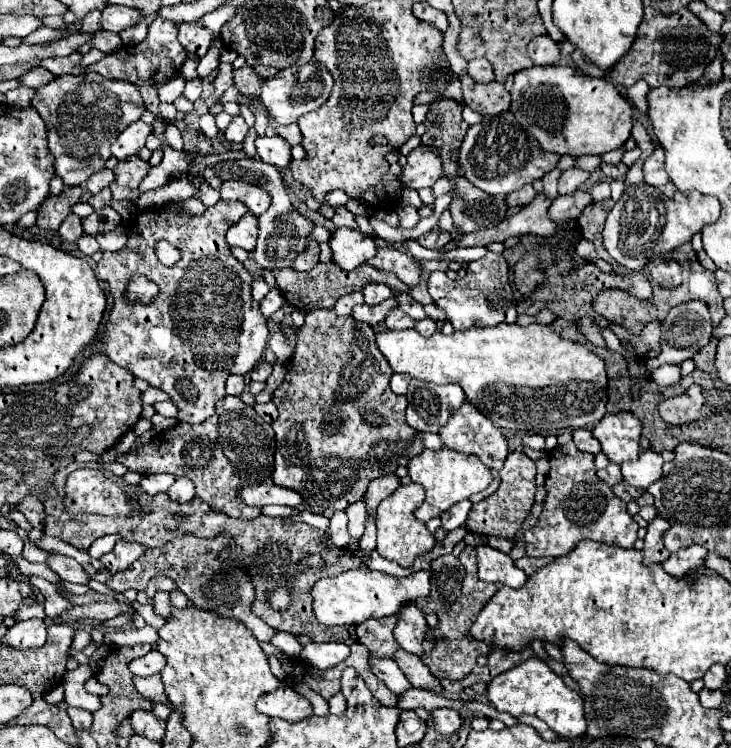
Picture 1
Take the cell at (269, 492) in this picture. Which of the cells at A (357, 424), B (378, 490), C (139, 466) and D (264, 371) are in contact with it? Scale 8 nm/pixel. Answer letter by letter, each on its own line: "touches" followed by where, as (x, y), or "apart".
A: touches (291, 489)
B: apart
C: touches (249, 484)
D: apart

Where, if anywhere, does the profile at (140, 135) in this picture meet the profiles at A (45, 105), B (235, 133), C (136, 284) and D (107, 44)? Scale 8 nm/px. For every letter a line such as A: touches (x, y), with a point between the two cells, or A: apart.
A: touches (120, 133)
B: apart
C: apart
D: apart

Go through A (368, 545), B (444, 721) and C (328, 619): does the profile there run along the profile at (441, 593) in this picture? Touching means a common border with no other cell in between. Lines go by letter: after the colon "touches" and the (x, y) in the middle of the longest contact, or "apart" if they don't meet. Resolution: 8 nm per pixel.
A: apart
B: apart
C: touches (429, 590)

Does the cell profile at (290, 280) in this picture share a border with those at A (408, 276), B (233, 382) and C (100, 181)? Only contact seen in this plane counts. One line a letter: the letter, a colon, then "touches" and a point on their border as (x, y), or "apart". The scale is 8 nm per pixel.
A: touches (390, 272)
B: apart
C: apart

